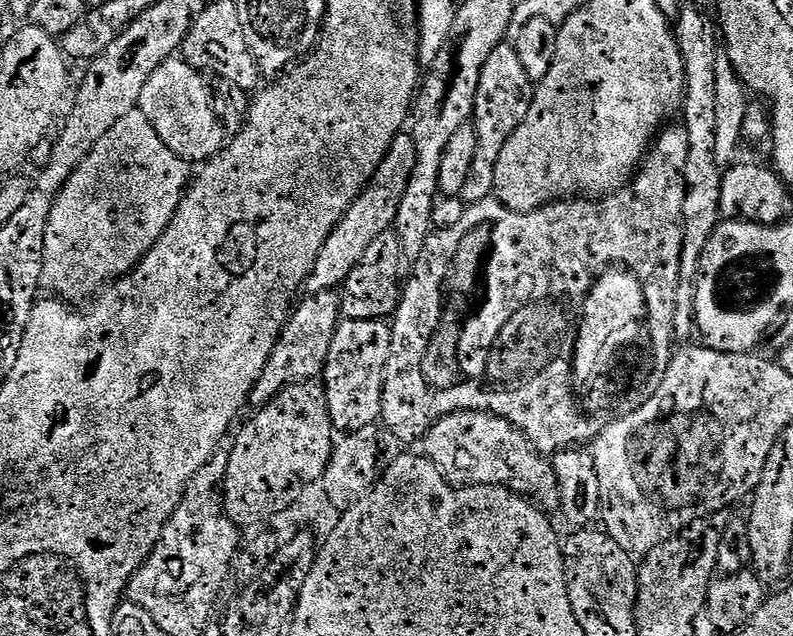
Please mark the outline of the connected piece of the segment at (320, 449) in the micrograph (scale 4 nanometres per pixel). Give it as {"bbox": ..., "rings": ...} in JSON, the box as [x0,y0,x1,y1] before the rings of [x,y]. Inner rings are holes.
{"bbox":[223,382,334,526],"rings":[[[292,382],[260,411],[262,412],[257,420],[246,428],[248,438],[233,450],[233,461],[236,463],[231,466],[226,491],[223,493],[224,511],[231,520],[241,526],[260,524],[263,520],[278,515],[279,512],[276,517],[287,513],[289,506],[295,502],[302,490],[316,478],[321,478],[334,455],[332,448],[334,429],[328,409],[328,394],[323,383]]]}

